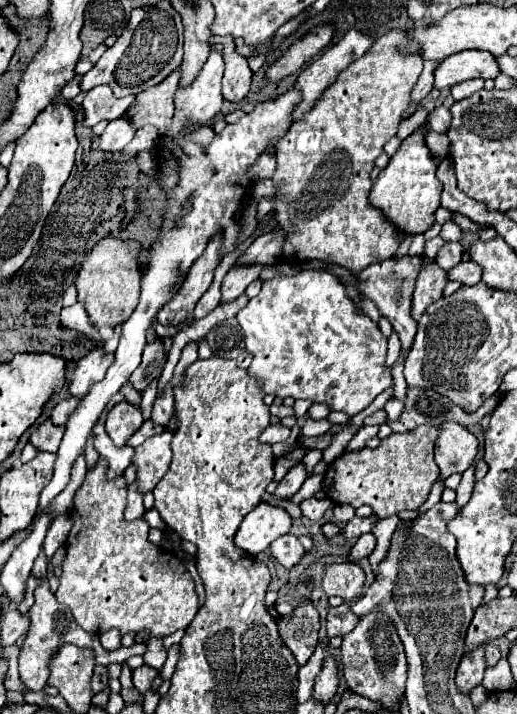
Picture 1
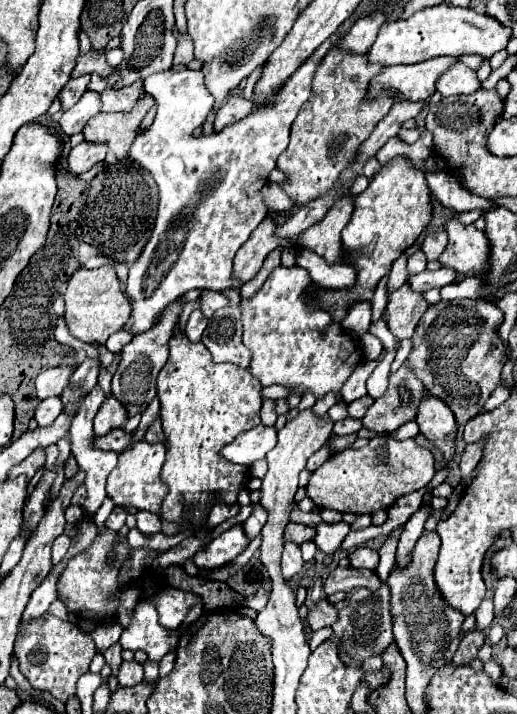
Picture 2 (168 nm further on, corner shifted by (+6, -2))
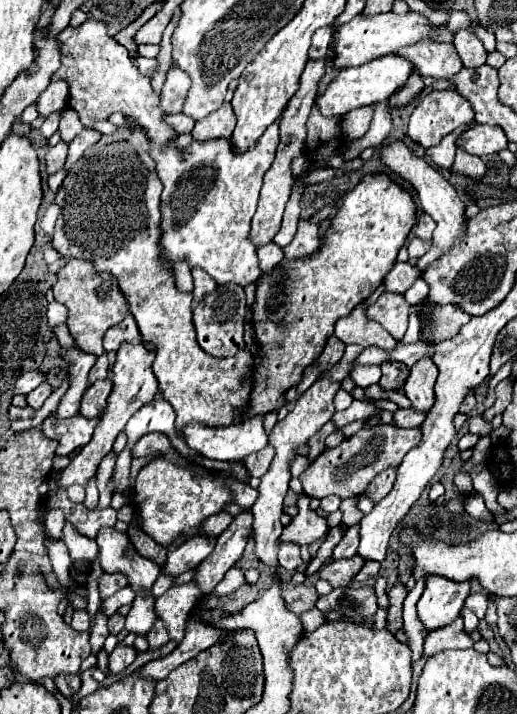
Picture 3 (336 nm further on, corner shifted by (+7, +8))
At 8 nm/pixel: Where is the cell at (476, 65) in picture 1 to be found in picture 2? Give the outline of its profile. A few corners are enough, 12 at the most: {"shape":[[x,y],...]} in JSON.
{"shape":[[457,56],[411,66],[385,68],[371,82],[371,98],[381,88],[395,96],[427,100],[443,68]]}

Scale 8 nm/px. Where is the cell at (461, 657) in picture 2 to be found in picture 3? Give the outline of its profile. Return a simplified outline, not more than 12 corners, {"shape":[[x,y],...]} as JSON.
{"shape":[[462,608],[464,630],[472,632],[478,628],[478,618],[470,608]]}

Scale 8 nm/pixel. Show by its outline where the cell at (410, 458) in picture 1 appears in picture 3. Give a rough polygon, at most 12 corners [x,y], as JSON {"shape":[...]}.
{"shape":[[374,424],[302,474],[310,498],[362,496],[418,446],[418,428]]}

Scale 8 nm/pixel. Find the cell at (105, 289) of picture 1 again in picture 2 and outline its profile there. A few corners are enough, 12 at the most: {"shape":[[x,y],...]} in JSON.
{"shape":[[113,266],[75,270],[69,332],[105,344],[131,314]]}

